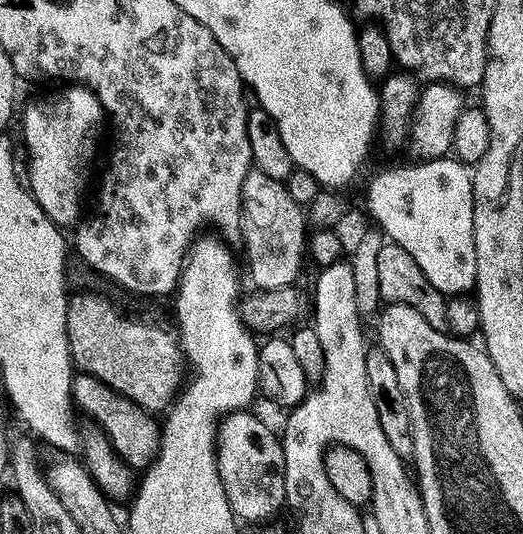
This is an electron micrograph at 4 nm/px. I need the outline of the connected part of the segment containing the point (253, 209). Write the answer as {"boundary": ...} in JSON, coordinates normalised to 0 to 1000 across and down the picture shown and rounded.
{"boundary":[[[488,315],[474,320],[470,337],[463,337],[463,455],[474,466],[474,506],[482,511],[484,528],[480,534],[491,543],[530,543],[560,534],[581,498],[581,479],[585,487],[585,393],[566,378],[564,361],[547,350],[543,341],[524,337],[524,330],[512,330],[509,322]]]}

